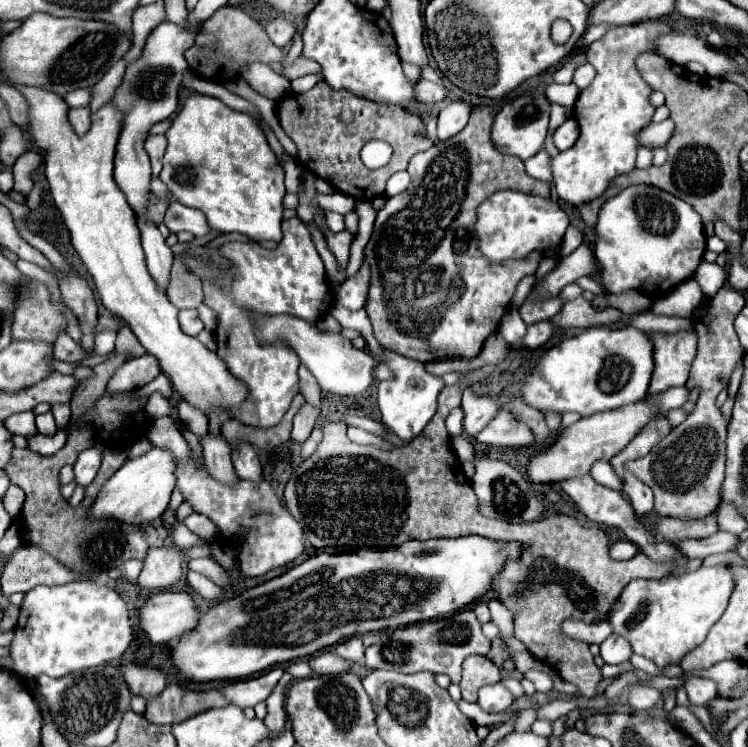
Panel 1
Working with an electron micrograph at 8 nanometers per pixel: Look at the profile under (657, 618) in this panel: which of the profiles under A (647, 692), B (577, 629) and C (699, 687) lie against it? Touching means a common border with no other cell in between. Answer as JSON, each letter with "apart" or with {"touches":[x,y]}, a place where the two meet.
{"A":"apart","B":{"touches":[610,623]},"C":"apart"}

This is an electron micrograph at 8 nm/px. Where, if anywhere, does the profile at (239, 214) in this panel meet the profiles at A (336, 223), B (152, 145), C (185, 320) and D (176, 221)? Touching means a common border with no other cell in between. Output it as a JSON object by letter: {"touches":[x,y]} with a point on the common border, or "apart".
{"A":"apart","B":{"touches":[163,154]},"C":"apart","D":{"touches":[196,209]}}

